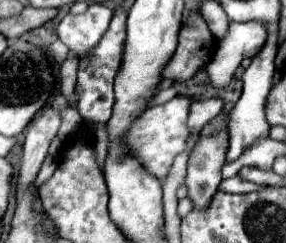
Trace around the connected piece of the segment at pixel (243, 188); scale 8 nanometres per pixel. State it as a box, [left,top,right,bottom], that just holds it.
[218,177,262,193]

